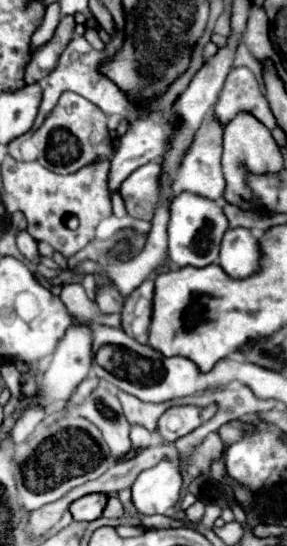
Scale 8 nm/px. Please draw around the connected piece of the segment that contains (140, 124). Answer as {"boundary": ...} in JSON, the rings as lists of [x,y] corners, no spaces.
{"boundary":[[[148,113],[148,117],[136,119],[130,131],[120,139],[120,147],[110,161],[108,189],[110,193],[120,189],[120,183],[140,165],[156,161],[166,151],[166,141],[174,133],[174,125],[164,121],[162,113]]]}

